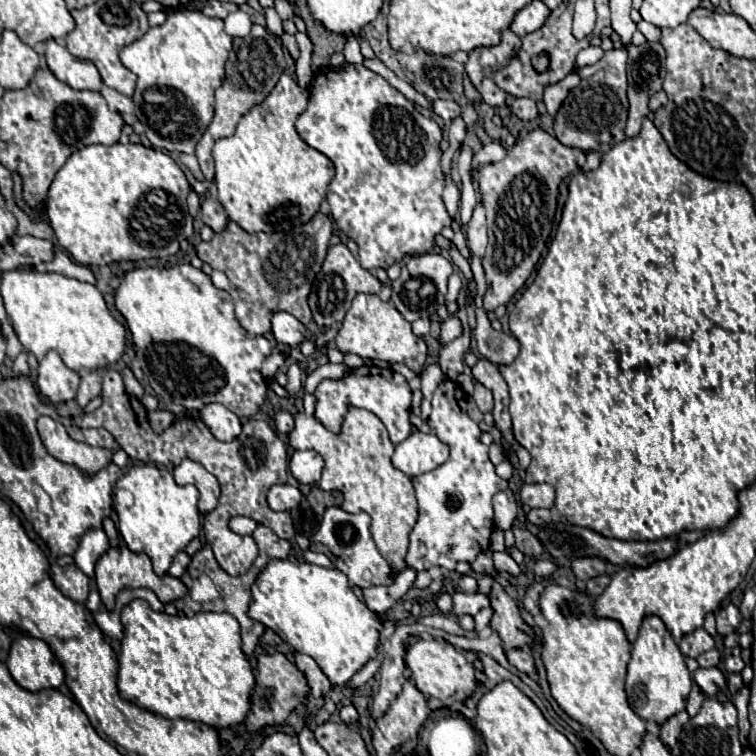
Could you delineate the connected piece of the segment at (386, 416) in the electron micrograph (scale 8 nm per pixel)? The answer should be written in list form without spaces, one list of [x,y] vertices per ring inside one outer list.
[[[359,367],[353,369],[347,377],[339,381],[321,381],[315,389],[315,399],[317,399],[317,409],[315,417],[329,429],[329,431],[339,431],[343,415],[349,405],[353,407],[363,407],[371,413],[375,413],[383,425],[389,431],[389,437],[395,445],[399,445],[403,439],[411,435],[411,423],[409,423],[409,409],[411,409],[411,389],[405,381],[403,375],[391,371],[391,369],[381,369],[381,367]]]

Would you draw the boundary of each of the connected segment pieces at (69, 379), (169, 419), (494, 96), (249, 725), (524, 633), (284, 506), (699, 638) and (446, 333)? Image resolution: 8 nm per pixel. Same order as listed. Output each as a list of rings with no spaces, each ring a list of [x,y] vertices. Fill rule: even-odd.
[[[49,351],[39,363],[37,385],[41,395],[45,395],[53,403],[65,403],[75,397],[79,387],[79,373],[69,369],[57,351]]]
[[[157,409],[155,413],[151,413],[151,429],[159,435],[173,423],[173,419],[175,419],[173,413],[169,413],[165,409]]]
[[[483,79],[483,83],[481,83],[481,87],[479,87],[479,93],[481,93],[481,97],[483,97],[483,101],[489,105],[489,107],[505,107],[505,91],[501,91],[499,87],[495,87],[495,83],[493,83],[493,79]]]
[[[257,655],[257,675],[255,675],[255,689],[251,695],[251,709],[243,721],[247,733],[259,731],[265,725],[281,725],[289,717],[289,713],[299,705],[305,703],[305,695],[309,693],[307,681],[303,673],[283,655]]]
[[[497,581],[491,589],[491,607],[495,611],[491,629],[499,633],[505,649],[531,649],[535,643],[535,631],[523,621],[517,601],[513,601]]]
[[[273,485],[267,493],[267,503],[273,511],[289,511],[301,501],[301,491],[293,485]]]
[[[699,629],[699,631],[693,631],[691,635],[685,635],[679,643],[679,649],[685,657],[693,657],[697,659],[701,653],[709,651],[715,647],[715,641],[713,637],[705,631],[705,629]]]
[[[451,315],[447,321],[441,323],[441,343],[447,345],[449,341],[457,339],[463,335],[463,323],[459,321],[457,315]]]

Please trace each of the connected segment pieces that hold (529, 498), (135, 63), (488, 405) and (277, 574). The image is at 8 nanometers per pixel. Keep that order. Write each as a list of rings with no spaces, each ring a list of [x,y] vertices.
[[[541,483],[541,485],[523,485],[519,499],[523,505],[529,507],[543,507],[543,509],[553,509],[555,505],[555,487]]]
[[[173,11],[159,27],[151,27],[141,39],[123,47],[121,63],[137,75],[137,89],[133,95],[135,115],[145,125],[145,135],[155,149],[169,153],[193,153],[197,141],[213,119],[215,89],[225,79],[225,61],[231,51],[233,39],[225,33],[221,19],[205,17],[201,11]]]
[[[475,383],[475,393],[473,393],[473,399],[477,403],[477,407],[487,413],[493,409],[493,395],[489,389],[485,389],[481,383]]]
[[[269,559],[251,585],[247,615],[273,629],[295,651],[313,657],[331,685],[347,683],[375,657],[381,629],[381,621],[359,601],[345,573],[313,563],[295,563],[291,559]]]

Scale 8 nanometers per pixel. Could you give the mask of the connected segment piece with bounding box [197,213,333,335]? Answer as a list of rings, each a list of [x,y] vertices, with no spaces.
[[[317,213],[309,223],[305,223],[303,227],[295,227],[295,239],[287,237],[287,235],[249,235],[245,233],[237,223],[229,221],[227,229],[221,233],[215,233],[213,239],[209,243],[201,241],[197,245],[197,255],[201,261],[209,263],[213,269],[223,271],[229,281],[231,281],[231,289],[229,295],[235,303],[235,317],[239,321],[239,325],[249,333],[249,335],[265,335],[271,329],[271,311],[287,311],[291,315],[295,315],[303,325],[307,325],[311,321],[311,311],[307,305],[307,295],[311,291],[311,283],[315,279],[315,275],[319,273],[327,247],[329,247],[329,239],[333,235],[333,225],[331,219],[325,217],[323,213]]]

